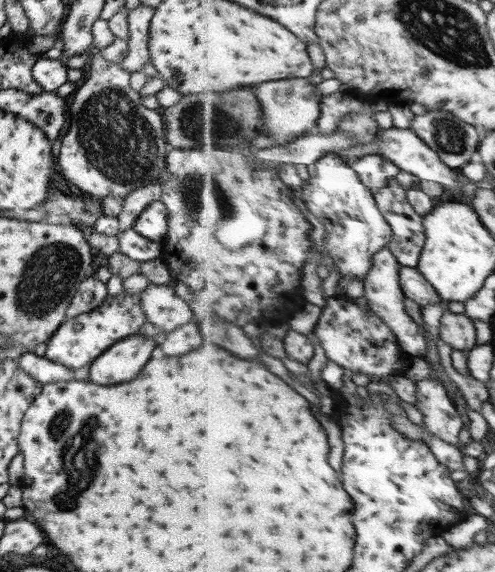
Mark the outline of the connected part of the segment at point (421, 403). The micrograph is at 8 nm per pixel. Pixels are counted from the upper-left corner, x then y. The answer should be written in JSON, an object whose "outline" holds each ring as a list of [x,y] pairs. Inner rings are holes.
{"outline":[[[435,380],[416,383],[416,407],[422,414],[426,429],[441,440],[459,447],[459,433],[463,431],[463,419],[447,396],[445,386]]]}

